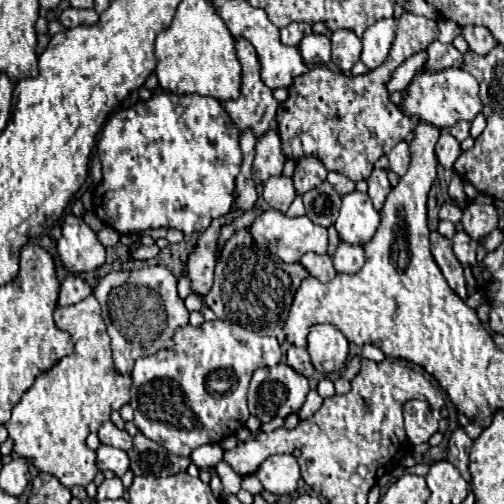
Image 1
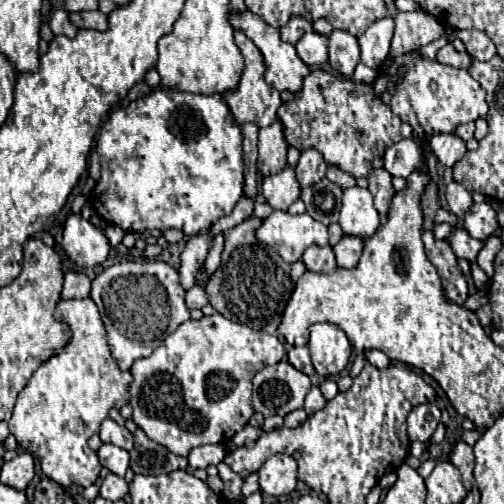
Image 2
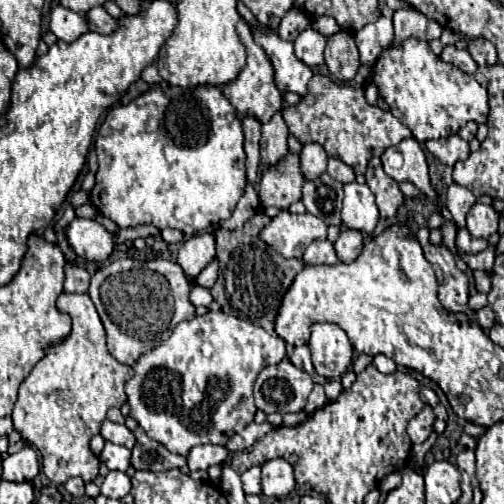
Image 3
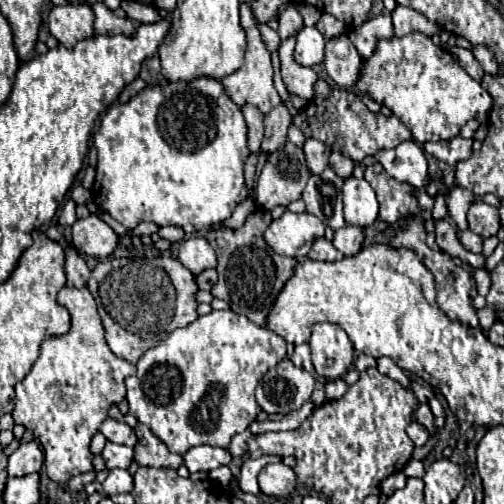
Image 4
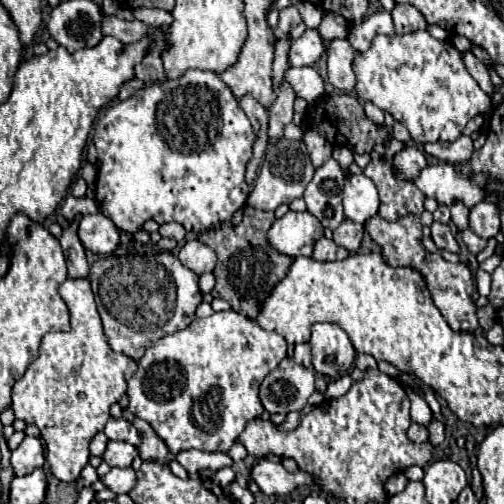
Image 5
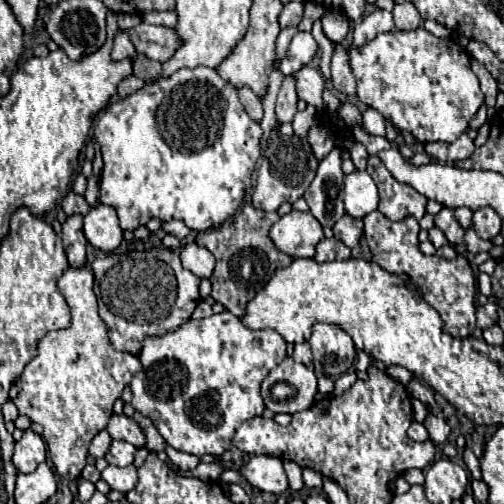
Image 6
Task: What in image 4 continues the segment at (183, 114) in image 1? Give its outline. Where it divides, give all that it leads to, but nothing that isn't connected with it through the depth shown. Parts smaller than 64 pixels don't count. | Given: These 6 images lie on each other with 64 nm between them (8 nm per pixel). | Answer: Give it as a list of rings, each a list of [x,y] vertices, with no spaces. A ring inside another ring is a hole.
[[[196,78],[196,80],[192,80],[192,84],[190,82],[170,82],[164,86],[160,86],[160,84],[148,86],[142,92],[138,92],[130,102],[110,106],[106,110],[106,114],[102,116],[98,132],[94,134],[94,146],[98,150],[98,166],[96,166],[96,180],[92,186],[92,200],[102,212],[108,212],[114,220],[118,220],[128,230],[132,230],[140,222],[148,220],[148,222],[154,222],[156,226],[180,226],[180,228],[184,228],[186,236],[190,236],[194,232],[220,226],[226,218],[232,216],[234,208],[248,196],[248,190],[244,184],[244,164],[250,156],[248,128],[244,124],[242,110],[236,104],[232,104],[230,96],[224,92],[224,86],[214,78]]]

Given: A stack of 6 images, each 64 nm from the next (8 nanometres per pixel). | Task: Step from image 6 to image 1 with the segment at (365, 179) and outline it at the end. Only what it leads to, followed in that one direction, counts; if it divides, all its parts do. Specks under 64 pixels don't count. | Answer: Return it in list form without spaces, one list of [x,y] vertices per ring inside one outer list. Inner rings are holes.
[[[350,192],[342,198],[340,216],[334,222],[338,238],[352,246],[364,246],[380,226],[380,214],[374,210],[368,194]]]

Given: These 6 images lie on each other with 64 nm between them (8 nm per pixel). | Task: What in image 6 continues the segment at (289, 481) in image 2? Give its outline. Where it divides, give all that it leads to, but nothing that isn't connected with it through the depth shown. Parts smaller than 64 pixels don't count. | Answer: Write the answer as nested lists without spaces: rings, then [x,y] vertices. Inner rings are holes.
[[[252,456],[244,468],[242,474],[246,476],[246,480],[262,490],[262,492],[270,492],[270,494],[282,494],[288,490],[288,478],[286,472],[282,468],[282,460],[274,458],[274,456]],[[305,468],[303,480],[305,486],[309,488],[322,487],[323,476],[319,472],[316,472],[310,468]]]

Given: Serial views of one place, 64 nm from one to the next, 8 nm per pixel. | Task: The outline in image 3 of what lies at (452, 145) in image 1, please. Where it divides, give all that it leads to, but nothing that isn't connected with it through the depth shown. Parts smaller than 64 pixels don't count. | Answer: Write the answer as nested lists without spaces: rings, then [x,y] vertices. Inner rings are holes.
[[[458,134],[448,136],[448,138],[438,138],[438,140],[428,140],[426,148],[446,166],[454,166],[458,160],[464,160],[464,156],[470,154],[468,142],[462,140]]]

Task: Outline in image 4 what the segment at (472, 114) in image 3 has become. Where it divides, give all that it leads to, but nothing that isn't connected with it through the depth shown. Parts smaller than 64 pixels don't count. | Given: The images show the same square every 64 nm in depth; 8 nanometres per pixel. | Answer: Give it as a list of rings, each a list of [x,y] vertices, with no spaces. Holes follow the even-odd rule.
[[[418,32],[380,40],[372,58],[364,62],[356,88],[362,94],[370,94],[378,104],[388,106],[392,114],[408,126],[418,144],[450,140],[458,136],[460,128],[472,118],[486,122],[492,106],[492,98],[480,82],[470,78],[448,52]]]

